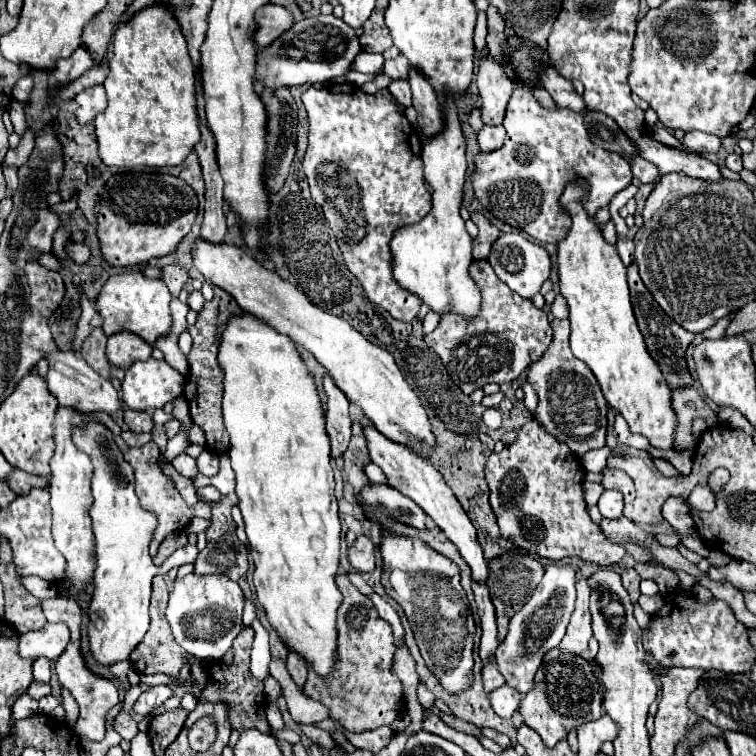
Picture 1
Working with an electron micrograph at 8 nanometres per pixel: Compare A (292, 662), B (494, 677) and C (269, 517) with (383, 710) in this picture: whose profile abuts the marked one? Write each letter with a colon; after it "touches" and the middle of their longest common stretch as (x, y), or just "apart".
A: touches (306, 679)
B: apart
C: touches (336, 633)

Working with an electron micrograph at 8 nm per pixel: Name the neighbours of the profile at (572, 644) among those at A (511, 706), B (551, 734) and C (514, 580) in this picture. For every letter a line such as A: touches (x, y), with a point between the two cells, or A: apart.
A: apart
B: touches (569, 652)
C: apart

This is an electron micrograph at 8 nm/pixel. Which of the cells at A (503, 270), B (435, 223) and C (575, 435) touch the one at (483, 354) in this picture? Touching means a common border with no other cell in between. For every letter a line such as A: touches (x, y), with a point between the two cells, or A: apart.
A: touches (505, 283)
B: touches (480, 296)
C: touches (547, 346)

